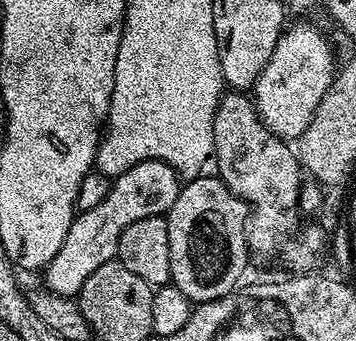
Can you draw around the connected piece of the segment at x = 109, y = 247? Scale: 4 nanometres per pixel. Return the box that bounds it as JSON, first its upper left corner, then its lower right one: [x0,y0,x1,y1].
[45,161,180,296]

